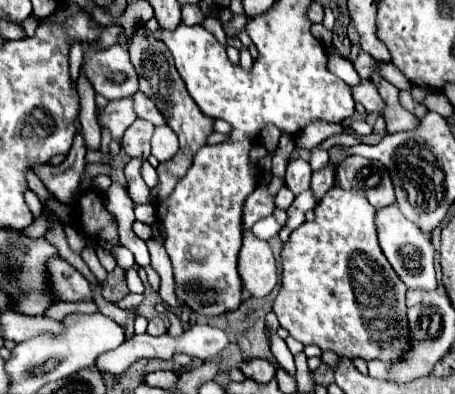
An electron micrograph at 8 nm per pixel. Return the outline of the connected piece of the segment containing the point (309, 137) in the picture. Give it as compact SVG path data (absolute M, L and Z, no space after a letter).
M317 120L317 122L311 122L307 124L301 134L295 138L295 146L299 148L315 148L317 144L321 144L323 140L327 140L329 136L335 136L335 134L341 134L343 126L341 124L331 124L331 122L323 122L323 120Z

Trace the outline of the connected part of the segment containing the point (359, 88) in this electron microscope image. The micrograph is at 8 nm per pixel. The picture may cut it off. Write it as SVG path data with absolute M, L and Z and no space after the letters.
M361 78L357 86L351 86L351 94L353 100L357 104L363 104L367 112L381 112L381 96L371 80Z

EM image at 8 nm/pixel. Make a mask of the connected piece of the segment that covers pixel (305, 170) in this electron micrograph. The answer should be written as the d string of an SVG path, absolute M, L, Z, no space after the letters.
M293 160L287 166L285 186L293 194L301 194L301 192L309 190L309 182L311 182L311 166L309 166L309 162L305 162L305 160Z

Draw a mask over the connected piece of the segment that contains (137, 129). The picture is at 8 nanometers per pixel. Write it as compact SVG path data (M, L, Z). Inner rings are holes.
M135 120L123 140L121 140L121 148L127 152L127 156L131 158L143 158L147 160L149 158L149 140L151 140L151 134L153 134L153 124L151 122L145 122L145 120Z

